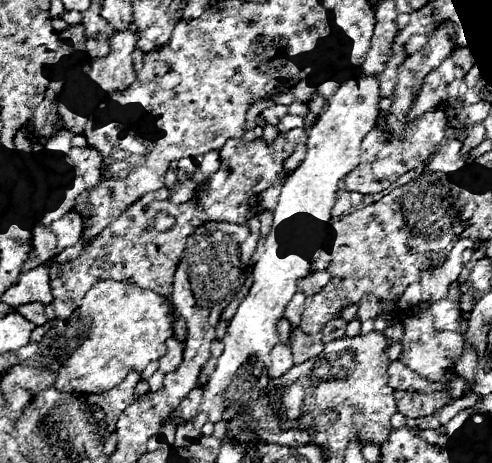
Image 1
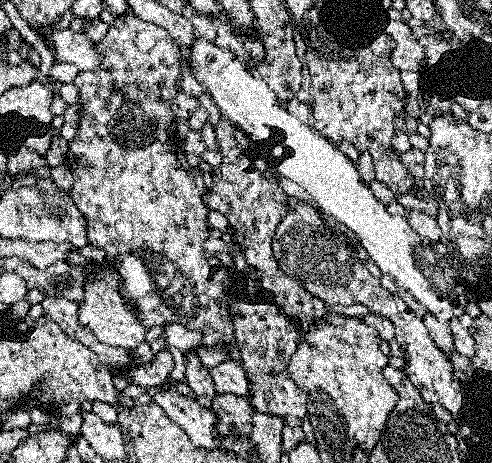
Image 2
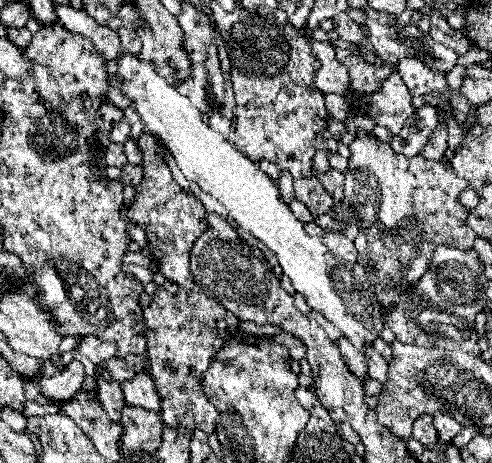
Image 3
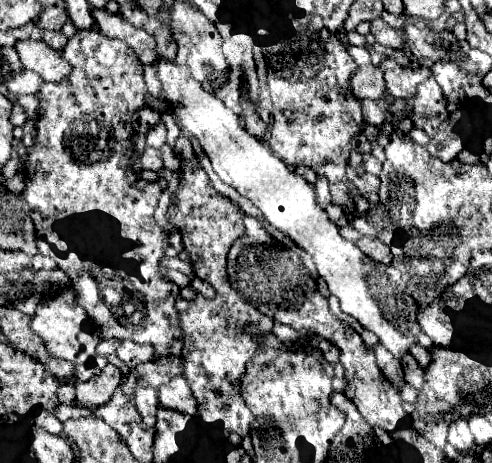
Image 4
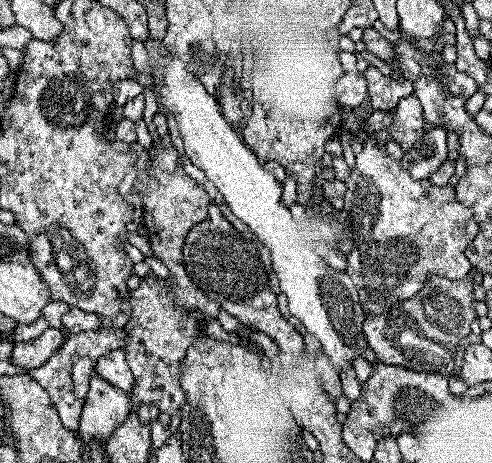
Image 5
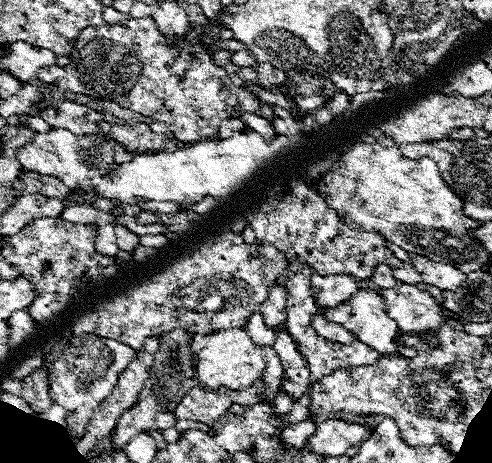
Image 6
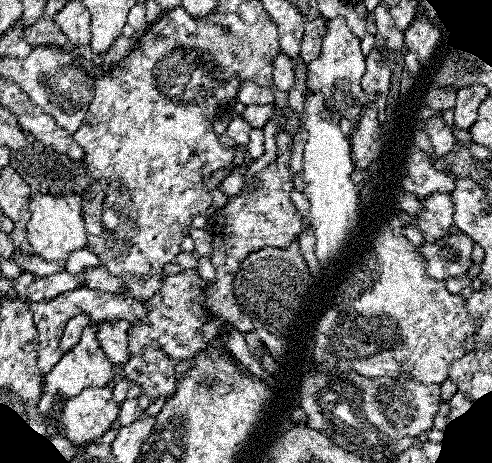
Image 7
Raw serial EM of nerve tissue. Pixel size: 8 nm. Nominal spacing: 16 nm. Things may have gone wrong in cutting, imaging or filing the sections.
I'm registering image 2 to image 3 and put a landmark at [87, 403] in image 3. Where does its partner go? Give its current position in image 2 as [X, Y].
[176, 391]

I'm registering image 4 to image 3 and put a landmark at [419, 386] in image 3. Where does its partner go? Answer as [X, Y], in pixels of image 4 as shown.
[454, 390]

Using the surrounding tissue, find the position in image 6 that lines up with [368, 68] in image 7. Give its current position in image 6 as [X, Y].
[63, 125]

